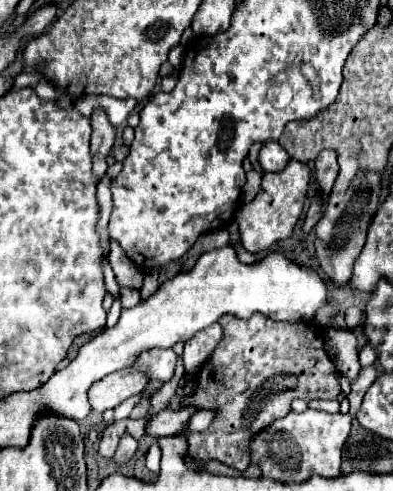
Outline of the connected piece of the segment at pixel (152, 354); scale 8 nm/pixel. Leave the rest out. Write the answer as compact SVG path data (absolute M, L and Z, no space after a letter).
M152 349L142 353L134 365L144 369L150 377L168 382L174 377L177 359L178 356L172 349Z

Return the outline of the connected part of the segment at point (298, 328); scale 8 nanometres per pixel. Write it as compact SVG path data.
M262 313L250 319L224 315L218 323L224 333L222 341L196 373L194 393L180 399L180 409L212 409L214 419L202 433L190 433L184 425L178 435L184 435L188 441L184 459L220 461L238 471L246 471L250 465L250 437L254 437L254 433L260 433L270 421L286 417L292 399L336 399L340 385L334 375L334 363L324 349L324 331L310 323L272 321Z

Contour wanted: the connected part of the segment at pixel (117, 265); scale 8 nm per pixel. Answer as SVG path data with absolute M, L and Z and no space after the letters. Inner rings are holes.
M112 241L110 243L110 265L114 269L116 281L120 283L120 287L126 289L142 289L144 272L140 271L122 251L122 247Z

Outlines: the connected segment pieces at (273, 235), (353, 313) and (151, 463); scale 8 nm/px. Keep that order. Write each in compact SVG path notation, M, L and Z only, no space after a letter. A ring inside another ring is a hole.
M290 161L286 169L280 173L266 173L262 177L262 187L258 195L250 203L246 203L238 213L242 247L248 253L262 253L272 243L282 241L292 233L304 207L308 183L310 183L310 169L308 165L302 165L298 161Z
M350 307L346 311L346 325L349 328L360 327L364 323L364 311L358 307Z
M154 443L150 447L150 451L146 453L146 467L148 467L148 471L152 471L152 473L160 471L160 455L162 455L162 449L160 449L158 443Z

